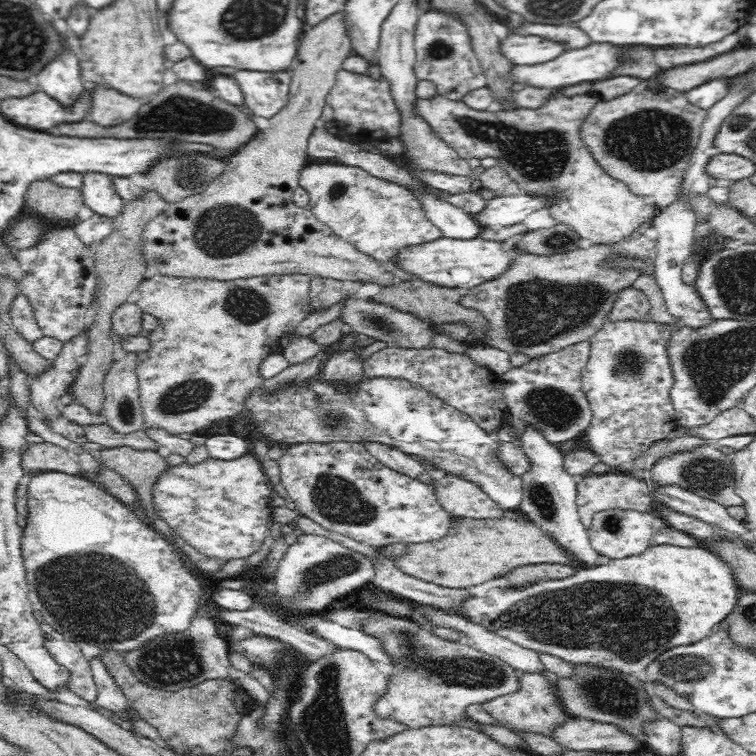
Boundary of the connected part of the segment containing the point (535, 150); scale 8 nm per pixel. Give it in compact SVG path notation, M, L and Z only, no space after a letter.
M594 92L587 94L576 94L576 96L572 96L568 98L563 94L554 94L554 96L544 102L540 108L522 108L516 109L512 108L511 110L499 110L495 107L486 111L474 110L470 108L464 101L453 101L450 99L446 99L444 96L436 96L436 98L432 99L418 99L413 104L413 111L419 117L424 119L425 123L433 130L434 136L438 136L442 141L447 142L452 149L455 150L462 158L468 160L469 158L496 158L497 164L502 167L510 176L511 179L514 180L520 189L524 191L526 195L538 195L539 198L555 200L551 202L550 207L546 207L550 210L551 216L558 220L560 224L570 225L572 229L578 233L579 237L588 238L595 245L608 245L613 243L622 242L623 238L626 236L630 236L632 232L638 230L640 228L640 224L644 224L644 222L648 222L649 220L653 220L653 218L657 215L658 208L656 208L655 204L652 203L646 197L640 197L632 194L628 186L626 186L622 181L617 181L615 178L609 176L608 173L605 172L604 169L601 168L600 164L596 162L596 159L593 157L593 154L589 152L584 144L582 144L581 140L581 124L584 122L586 116L590 114L590 111L595 107L600 101L602 101L602 97L595 94Z

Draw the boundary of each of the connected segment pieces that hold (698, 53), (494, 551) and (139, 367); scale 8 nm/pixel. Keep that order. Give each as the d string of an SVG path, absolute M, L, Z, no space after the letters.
M738 31L706 46L673 45L657 47L653 62L662 71L672 70L678 66L690 66L690 64L714 59L715 56L731 52L742 45L744 45L744 40L741 31Z
M520 510L505 511L502 518L453 517L451 528L450 534L439 540L406 545L407 553L402 557L393 556L395 566L409 576L438 586L469 588L482 585L486 581L498 580L498 577L511 573L520 566L543 563L574 564L570 555Z
M154 273L145 278L137 288L137 296L133 300L144 313L151 314L157 319L157 326L150 332L149 338L146 339L150 340L151 347L144 352L138 353L138 361L135 368L135 373L139 380L139 399L144 412L145 428L165 429L165 432L176 435L188 432L207 438L220 433L221 431L212 426L212 424L218 420L224 420L224 418L236 417L241 410L244 410L246 397L250 392L256 391L257 387L264 384L264 378L261 378L259 373L261 362L264 362L264 359L272 353L278 352L280 340L291 335L298 324L313 312L314 308L310 300L311 280L311 275L301 274L239 278L229 281L207 278L176 278L170 277L170 275L164 276Z

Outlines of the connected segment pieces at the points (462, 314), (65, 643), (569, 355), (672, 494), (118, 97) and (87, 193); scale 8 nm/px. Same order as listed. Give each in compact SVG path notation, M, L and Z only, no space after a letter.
M414 278L402 283L382 287L381 291L372 296L371 300L395 307L399 311L412 313L417 318L428 320L434 325L442 322L463 322L473 328L473 332L475 332L474 337L482 337L482 332L486 332L486 319L484 319L484 315L476 309L460 305L460 297L458 289L438 286Z
M57 634L46 637L44 646L52 658L70 673L66 687L94 703L98 694L97 684L94 680L90 662L84 657L78 643L66 639L58 639Z
M580 342L562 350L535 359L512 368L510 376L504 379L504 396L509 408L507 426L516 433L516 444L520 447L520 438L526 427L532 426L542 433L546 441L553 445L576 439L590 426L593 412L581 385L581 374L589 359L590 343Z
M678 485L658 487L651 493L658 498L658 501L661 500L665 506L673 511L693 516L741 538L751 539L748 528L743 524L743 521L734 519L726 512L726 507L717 502L690 493Z
M99 86L92 99L90 120L104 127L118 126L136 117L142 105L138 98Z
M84 173L82 197L85 205L94 213L116 220L124 208L124 200L115 192L112 180L102 173Z

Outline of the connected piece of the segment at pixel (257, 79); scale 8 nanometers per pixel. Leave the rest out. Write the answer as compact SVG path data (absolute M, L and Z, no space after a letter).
M239 70L232 76L254 116L271 119L289 101L292 72L260 73Z

